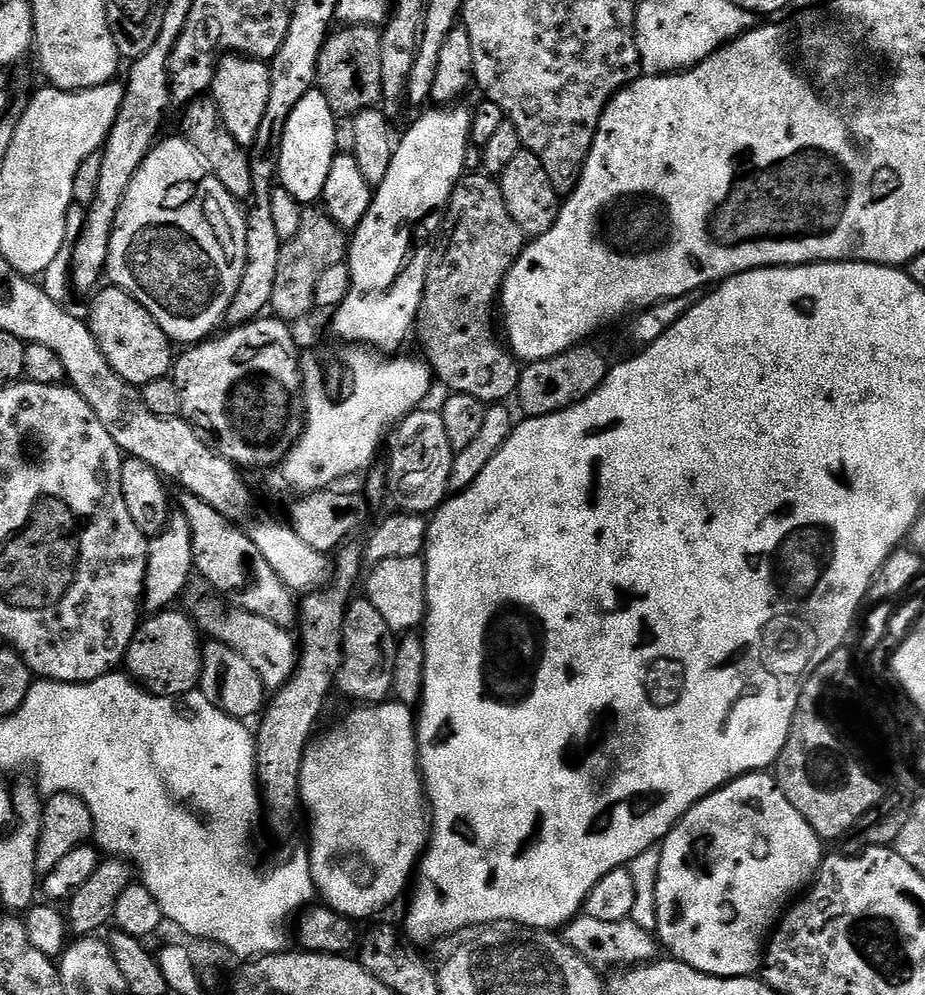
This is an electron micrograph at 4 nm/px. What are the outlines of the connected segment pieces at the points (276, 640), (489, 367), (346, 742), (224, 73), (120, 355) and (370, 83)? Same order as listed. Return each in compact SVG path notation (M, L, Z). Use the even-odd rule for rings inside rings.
M218 600L198 601L196 609L190 612L196 627L205 637L230 646L238 654L242 654L242 658L246 658L246 662L250 662L250 666L258 670L265 689L275 690L283 687L290 677L296 675L297 637L289 629L275 625L267 618L244 612L240 608L229 606L222 600L221 602Z
M487 174L479 175L461 176L450 198L443 229L432 249L432 259L428 262L414 336L415 339L420 339L420 344L424 347L422 356L432 369L433 377L439 383L441 380L448 387L449 393L470 394L470 398L478 398L483 400L485 405L489 405L515 397L520 381L521 361L512 355L501 337L500 340L496 337L498 324L497 321L496 324L492 321L492 315L495 312L497 315L504 279L520 257L526 237L518 222L510 218L510 210L506 210L506 198L502 198L499 183Z
M397 700L358 706L326 734L313 739L304 752L299 792L312 823L312 880L319 899L353 922L386 911L404 887L406 892L430 843L430 806L420 773L416 725L413 709Z
M229 54L220 57L220 64L212 79L211 99L215 100L224 128L230 130L234 142L251 149L258 138L258 126L266 114L266 102L270 102L271 67L265 61L250 56Z
M101 287L95 293L90 327L102 354L106 354L106 362L114 366L114 374L137 386L168 376L174 367L173 341L169 340L162 326L158 326L150 310L139 304L125 288L107 287Z
M349 24L340 26L329 35L324 43L322 54L316 67L315 87L326 94L326 102L330 102L332 111L340 118L357 116L362 110L375 108L382 100L382 42L380 32L370 24Z

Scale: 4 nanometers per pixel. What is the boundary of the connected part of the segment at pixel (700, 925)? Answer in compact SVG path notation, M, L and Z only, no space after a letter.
M763 771L749 772L739 776L732 783L719 788L718 791L710 793L707 798L698 801L668 831L667 836L659 845L660 869L658 870L658 890L656 891L658 922L656 923L655 935L663 947L665 944L672 951L669 953L675 959L681 960L686 966L694 966L694 970L702 970L711 976L750 976L761 971L766 941L769 939L770 933L775 929L781 917L785 915L790 901L799 897L815 881L820 871L820 861L826 855L825 845L816 835L815 830L808 825L806 818L802 818L802 814L798 814L798 810L794 810L794 806L790 806L786 794L782 794L782 790L776 785L775 779L771 775L764 775L768 774Z

